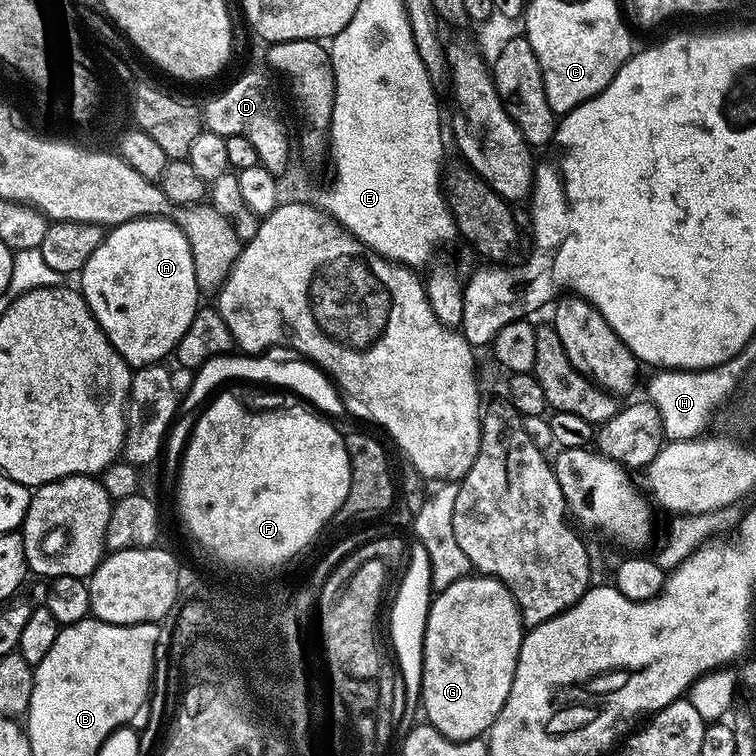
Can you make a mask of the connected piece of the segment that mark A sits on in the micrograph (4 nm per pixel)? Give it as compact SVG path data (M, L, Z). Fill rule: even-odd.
M146 216L139 220L127 220L125 224L115 225L105 235L103 242L98 246L98 250L94 250L94 254L90 254L90 258L78 273L78 279L80 279L78 291L84 297L86 303L88 303L88 308L94 314L96 321L100 323L100 329L104 331L106 338L114 346L114 350L118 350L120 357L127 360L133 369L146 367L148 364L159 364L167 361L175 353L181 338L186 334L186 330L190 330L190 322L194 322L196 313L202 304L202 301L200 301L202 289L198 286L196 275L194 274L194 258L190 250L190 242L186 238L183 230L170 218Z

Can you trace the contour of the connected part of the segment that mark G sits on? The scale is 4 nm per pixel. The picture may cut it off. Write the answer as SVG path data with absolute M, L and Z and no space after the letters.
M469 574L435 593L429 606L424 640L424 677L421 682L422 712L427 723L451 740L475 740L483 737L498 718L518 666L526 625L512 591L494 576Z

